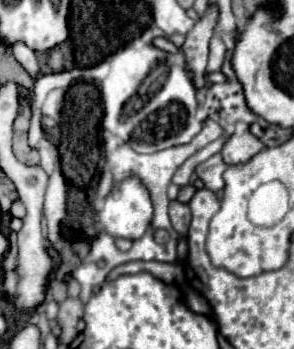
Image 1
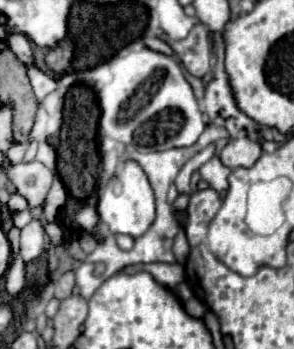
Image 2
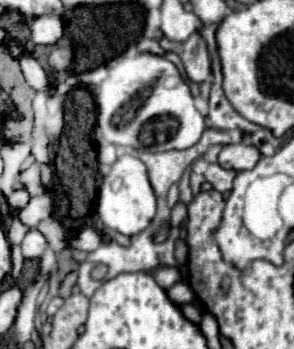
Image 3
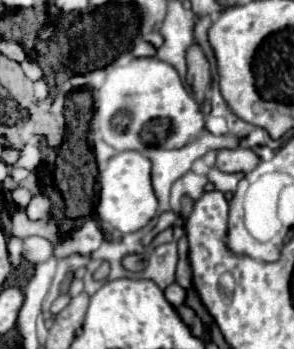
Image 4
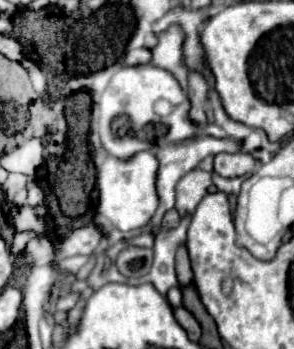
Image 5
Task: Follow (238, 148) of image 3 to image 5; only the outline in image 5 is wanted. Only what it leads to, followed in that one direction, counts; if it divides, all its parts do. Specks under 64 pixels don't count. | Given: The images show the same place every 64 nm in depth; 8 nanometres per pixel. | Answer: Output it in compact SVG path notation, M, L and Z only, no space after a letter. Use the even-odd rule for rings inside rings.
M236 152L236 154L216 154L214 158L214 172L218 172L224 178L236 178L236 176L248 176L256 170L258 162L252 158L252 154Z

